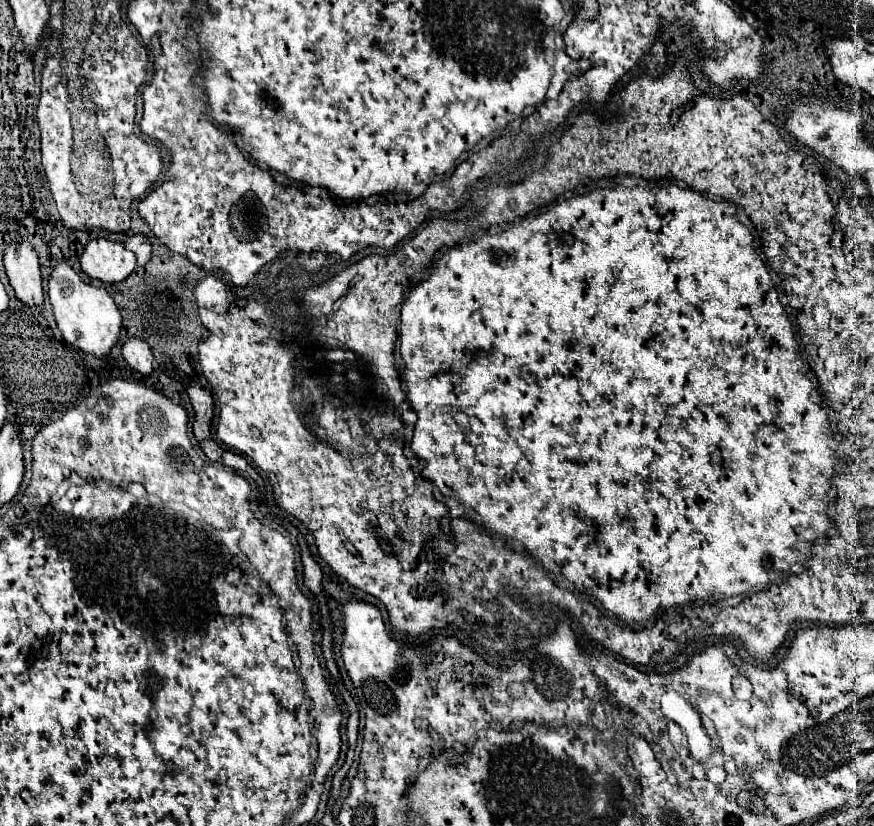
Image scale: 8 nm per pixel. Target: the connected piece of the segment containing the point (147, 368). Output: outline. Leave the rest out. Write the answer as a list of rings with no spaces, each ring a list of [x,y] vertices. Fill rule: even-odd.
[[[129,339],[123,345],[123,357],[125,357],[127,365],[131,369],[135,369],[137,373],[141,373],[145,377],[153,373],[153,355],[151,355],[151,349],[145,341]]]

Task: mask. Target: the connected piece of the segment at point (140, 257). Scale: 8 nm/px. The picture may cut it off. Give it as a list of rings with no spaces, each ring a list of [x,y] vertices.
[[[131,235],[125,241],[125,247],[135,253],[137,265],[147,265],[147,261],[151,257],[151,243],[149,243],[149,239],[145,235]]]

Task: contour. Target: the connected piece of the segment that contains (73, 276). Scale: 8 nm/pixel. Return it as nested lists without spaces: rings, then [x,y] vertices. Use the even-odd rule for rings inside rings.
[[[61,263],[53,269],[49,279],[49,301],[53,305],[57,327],[69,345],[75,345],[99,359],[107,357],[117,345],[123,329],[123,317],[105,287],[89,285],[85,277],[77,275],[77,271],[73,271],[67,263]]]

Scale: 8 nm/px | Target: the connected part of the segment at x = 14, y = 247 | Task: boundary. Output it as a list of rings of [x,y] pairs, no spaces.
[[[27,241],[11,243],[5,249],[3,263],[5,263],[9,283],[15,291],[15,297],[23,301],[27,307],[41,309],[43,307],[41,271],[33,247]]]

